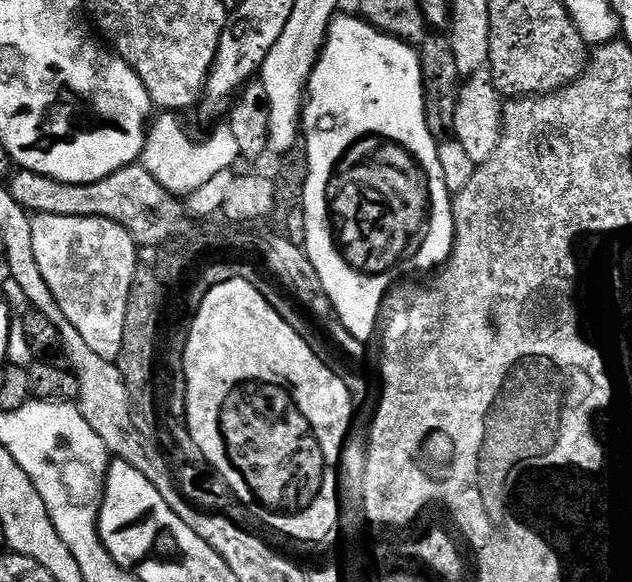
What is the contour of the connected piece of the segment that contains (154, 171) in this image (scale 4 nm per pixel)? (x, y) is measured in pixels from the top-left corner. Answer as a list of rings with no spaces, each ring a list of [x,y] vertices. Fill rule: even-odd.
[[[163,112],[158,115],[154,121],[150,123],[147,131],[147,139],[143,141],[143,150],[141,153],[141,165],[148,170],[153,176],[153,180],[157,180],[157,184],[161,184],[167,189],[168,194],[172,196],[191,196],[197,188],[201,188],[201,184],[205,184],[205,180],[209,180],[213,176],[217,176],[217,172],[225,172],[232,169],[236,164],[235,161],[240,161],[241,155],[237,148],[237,140],[233,136],[230,125],[223,124],[212,132],[208,138],[203,138],[200,142],[194,142],[187,135],[187,130],[183,127],[183,122],[178,113]]]

